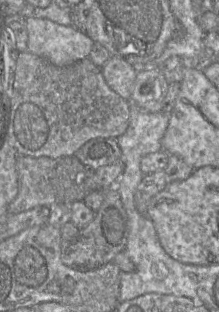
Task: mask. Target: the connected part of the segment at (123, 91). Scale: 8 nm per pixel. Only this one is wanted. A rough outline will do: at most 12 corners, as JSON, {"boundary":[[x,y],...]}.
{"boundary":[[116,56],[101,70],[107,85],[130,100],[138,70]]}

